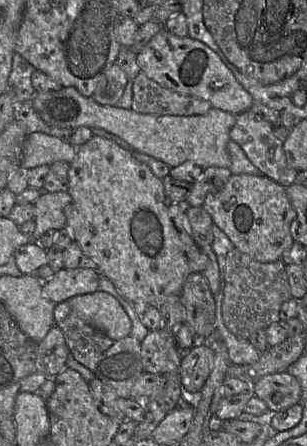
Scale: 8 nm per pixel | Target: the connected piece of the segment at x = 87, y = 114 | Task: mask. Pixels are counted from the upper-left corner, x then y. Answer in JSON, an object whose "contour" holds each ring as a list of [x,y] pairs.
{"contour":[[[74,87],[36,92],[32,104],[42,120],[51,126],[101,128],[120,137],[136,151],[160,160],[171,168],[185,162],[193,162],[203,169],[230,168],[231,165],[227,144],[231,140],[230,131],[236,122],[236,115],[217,108],[212,107],[207,114],[196,116],[143,114],[131,109],[101,105],[91,97],[83,96]]]}

